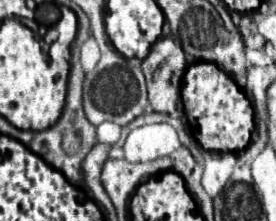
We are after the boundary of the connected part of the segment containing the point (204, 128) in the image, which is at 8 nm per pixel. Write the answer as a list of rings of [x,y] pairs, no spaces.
[[[192,63],[186,69],[181,89],[181,102],[194,139],[206,151],[240,153],[250,143],[254,129],[254,111],[244,91],[212,63]]]

